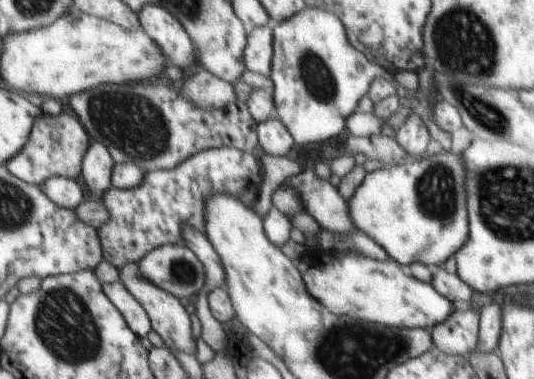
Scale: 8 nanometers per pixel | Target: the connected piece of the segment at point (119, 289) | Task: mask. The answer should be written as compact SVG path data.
M117 280L116 282L104 285L105 295L112 300L119 310L124 314L128 326L137 335L147 337L147 333L152 330L152 323L143 306L131 295L127 288Z

